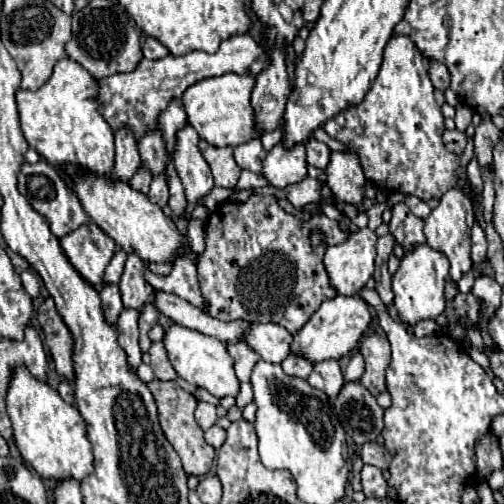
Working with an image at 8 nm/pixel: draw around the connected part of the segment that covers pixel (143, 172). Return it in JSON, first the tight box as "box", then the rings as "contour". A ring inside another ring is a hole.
{"box":[129,169,151,193],"contour":[[[139,169],[135,175],[133,175],[133,179],[129,181],[129,185],[135,189],[135,191],[141,191],[141,193],[149,193],[149,183],[151,183],[151,175],[149,175],[149,171],[147,169]]]}

